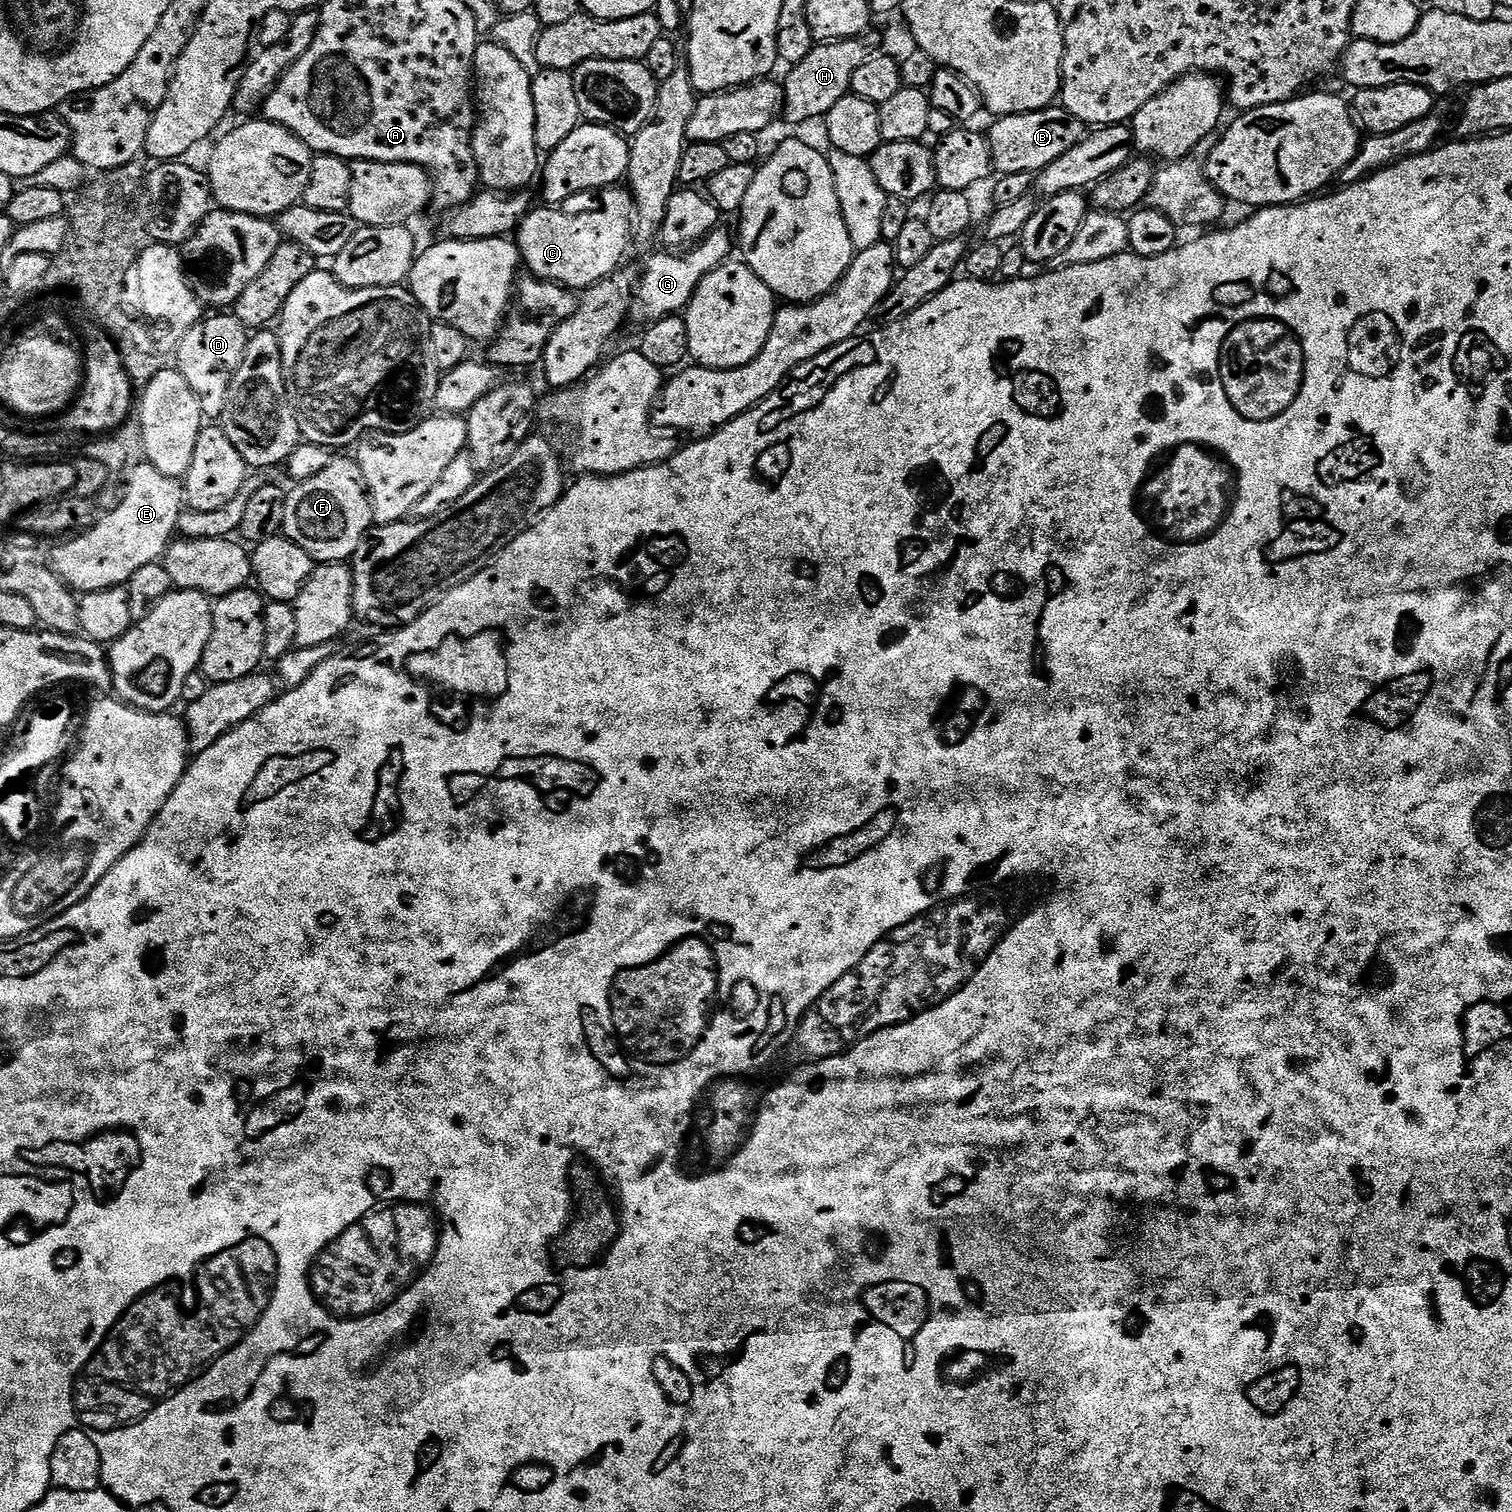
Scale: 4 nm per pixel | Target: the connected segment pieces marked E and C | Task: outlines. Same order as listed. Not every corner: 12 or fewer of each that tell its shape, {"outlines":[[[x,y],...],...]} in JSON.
{"outlines":[[[147,462],[120,505],[57,543],[77,594],[127,585],[157,563],[186,508]],[[627,187],[597,212],[533,207],[514,243],[537,280],[583,290],[632,244]]]}

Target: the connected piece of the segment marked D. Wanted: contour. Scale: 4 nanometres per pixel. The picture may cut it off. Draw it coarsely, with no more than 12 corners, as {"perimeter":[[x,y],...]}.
{"perimeter":[[212,314],[174,350],[209,421],[219,421],[249,329]]}

